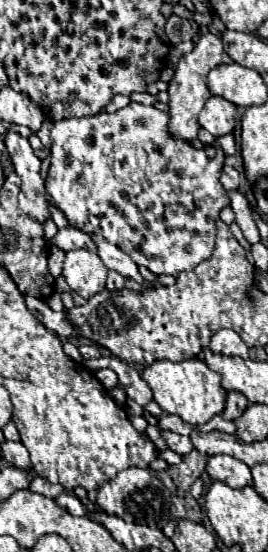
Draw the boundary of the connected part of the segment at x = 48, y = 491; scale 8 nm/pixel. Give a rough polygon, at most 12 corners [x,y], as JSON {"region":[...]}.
{"region":[[34,477],[28,489],[32,493],[58,497],[64,487],[52,485],[42,477]]}

